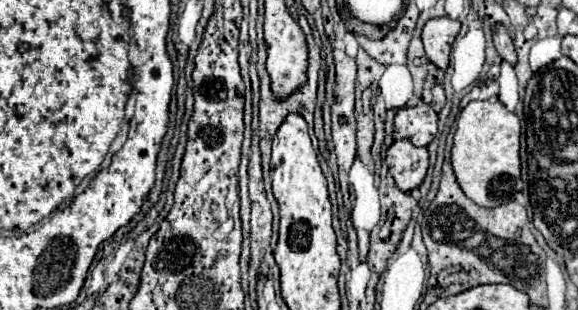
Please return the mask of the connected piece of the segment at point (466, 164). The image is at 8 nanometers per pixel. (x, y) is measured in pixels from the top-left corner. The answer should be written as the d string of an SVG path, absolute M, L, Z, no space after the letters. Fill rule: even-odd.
M497 98L469 102L457 120L453 138L451 164L461 190L477 204L493 208L513 200L515 184L521 180L521 124L519 118L509 112Z

